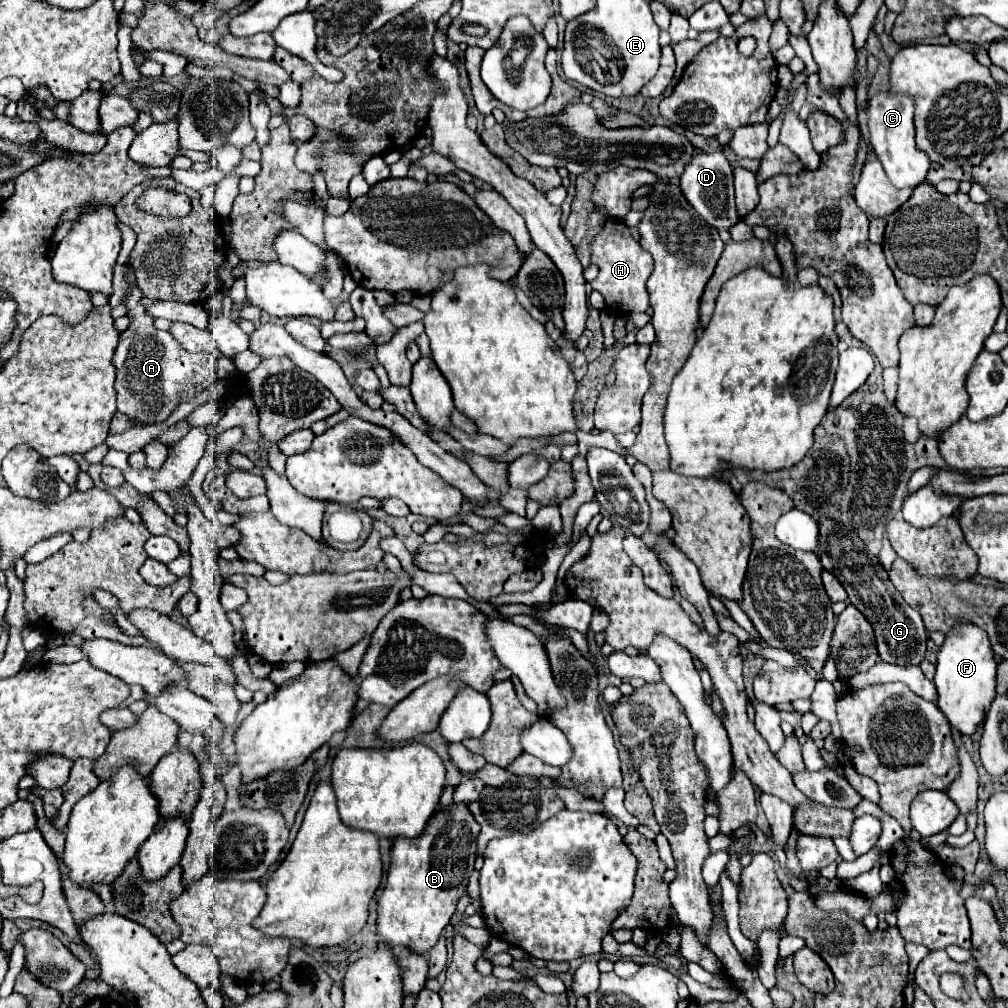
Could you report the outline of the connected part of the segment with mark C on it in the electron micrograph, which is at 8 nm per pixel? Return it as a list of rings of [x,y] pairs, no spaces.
[[[879,92],[869,102],[869,142],[895,188],[917,188],[929,172],[929,156],[915,146],[913,100],[907,94]]]

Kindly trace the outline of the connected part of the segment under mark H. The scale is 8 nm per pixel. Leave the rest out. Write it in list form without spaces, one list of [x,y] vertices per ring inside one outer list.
[[[607,220],[603,232],[591,244],[591,262],[599,268],[599,276],[591,282],[591,288],[605,296],[605,304],[613,314],[645,312],[649,308],[649,292],[645,284],[653,272],[653,258],[641,248],[621,220]]]

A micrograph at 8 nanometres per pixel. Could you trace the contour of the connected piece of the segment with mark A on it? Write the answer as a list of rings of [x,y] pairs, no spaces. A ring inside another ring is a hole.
[[[127,262],[125,280],[129,282],[129,292],[123,296],[121,304],[127,308],[131,324],[125,332],[119,334],[119,346],[115,350],[115,392],[117,392],[117,410],[135,418],[137,426],[163,424],[179,404],[179,396],[189,388],[207,388],[207,384],[217,380],[217,366],[211,368],[211,358],[207,354],[191,354],[175,342],[167,330],[157,330],[153,316],[147,314],[141,304],[141,290],[135,286],[133,268]]]

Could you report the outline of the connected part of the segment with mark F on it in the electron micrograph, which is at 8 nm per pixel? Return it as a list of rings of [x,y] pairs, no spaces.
[[[961,624],[945,636],[945,642],[937,654],[935,684],[937,704],[949,718],[953,730],[961,734],[973,734],[983,724],[995,698],[995,668],[997,664],[993,662],[993,650],[989,646],[987,634],[981,628],[973,624]]]

